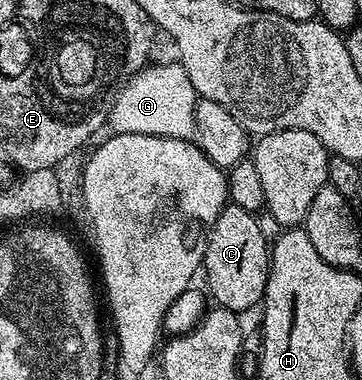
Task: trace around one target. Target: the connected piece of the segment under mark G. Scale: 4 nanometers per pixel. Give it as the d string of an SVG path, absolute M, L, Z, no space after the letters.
M175 60L164 66L151 64L134 74L115 97L109 127L112 135L137 133L189 142L194 139L197 128L196 101L193 80L189 80L182 64Z

